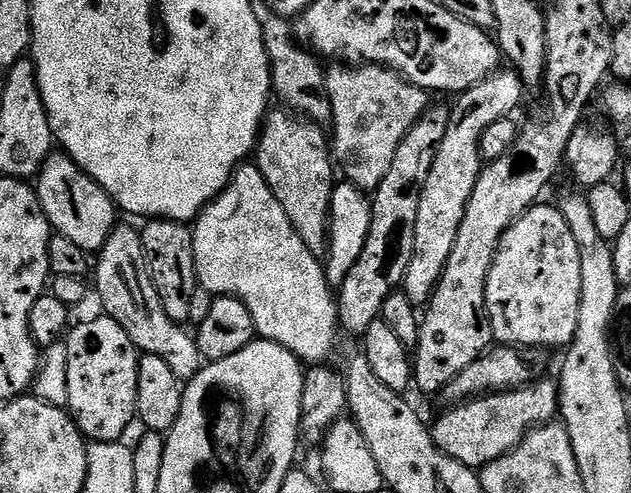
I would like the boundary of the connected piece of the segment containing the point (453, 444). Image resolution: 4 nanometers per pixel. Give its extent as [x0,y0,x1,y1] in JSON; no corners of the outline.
[435,376,559,464]

